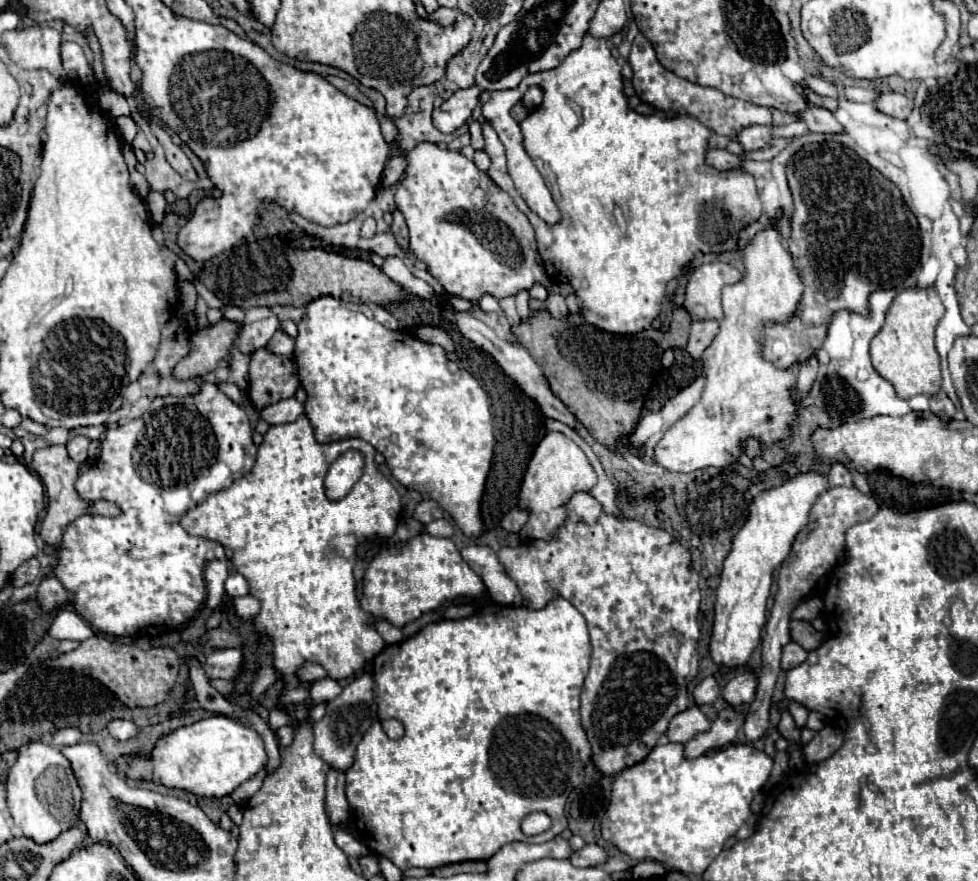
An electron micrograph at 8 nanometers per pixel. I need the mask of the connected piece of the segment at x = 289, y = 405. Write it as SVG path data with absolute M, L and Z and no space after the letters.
M293 396L283 402L275 402L275 406L265 406L263 410L259 410L259 416L267 424L287 424L293 422L297 416L301 416L303 410L305 410L303 404Z

